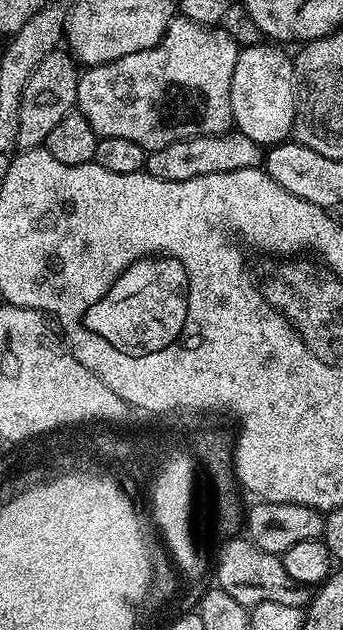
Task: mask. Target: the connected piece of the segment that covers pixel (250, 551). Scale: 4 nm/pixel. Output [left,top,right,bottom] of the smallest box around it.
[216,538,312,610]

